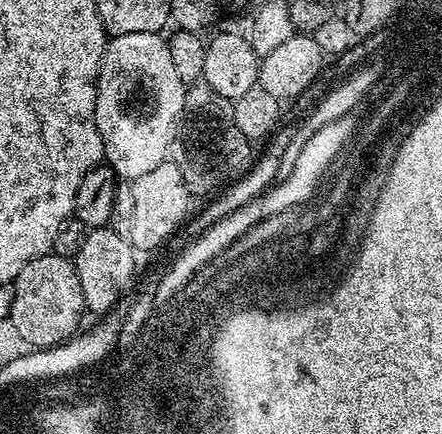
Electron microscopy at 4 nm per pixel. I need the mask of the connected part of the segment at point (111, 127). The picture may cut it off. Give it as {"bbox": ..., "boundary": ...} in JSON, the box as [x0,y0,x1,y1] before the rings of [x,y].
{"bbox":[94,33,187,181],"boundary":[[[128,33],[127,35],[115,35],[113,38],[109,40],[106,44],[106,52],[104,53],[104,57],[102,58],[102,64],[100,65],[100,69],[98,70],[98,96],[96,97],[96,109],[94,110],[94,116],[96,117],[96,129],[100,133],[100,137],[102,138],[102,149],[104,152],[104,159],[111,170],[114,171],[115,176],[119,180],[122,181],[132,181],[136,177],[140,177],[140,173],[148,173],[148,169],[156,169],[156,165],[160,165],[161,163],[167,162],[168,156],[166,155],[170,151],[170,142],[174,139],[174,127],[176,131],[176,124],[181,120],[182,110],[184,109],[184,101],[186,100],[186,89],[187,84],[182,82],[182,78],[180,77],[180,73],[176,73],[176,65],[172,61],[172,53],[170,52],[170,44],[167,42],[165,38],[161,39],[163,36],[158,33]]]}

